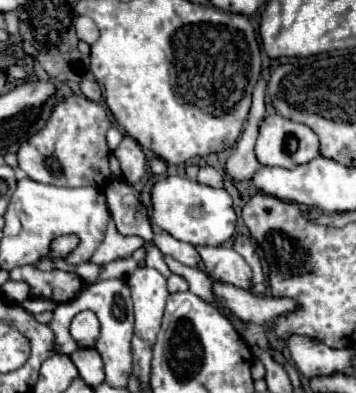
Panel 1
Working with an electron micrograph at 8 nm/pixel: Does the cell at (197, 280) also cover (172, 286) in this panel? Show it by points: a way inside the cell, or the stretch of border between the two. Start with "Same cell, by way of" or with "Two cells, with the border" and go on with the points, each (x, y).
Two cells, with the border (170, 273), (175, 273), (179, 276), (183, 276), (183, 278), (185, 278), (185, 280), (187, 280), (187, 282), (189, 283), (189, 291)

